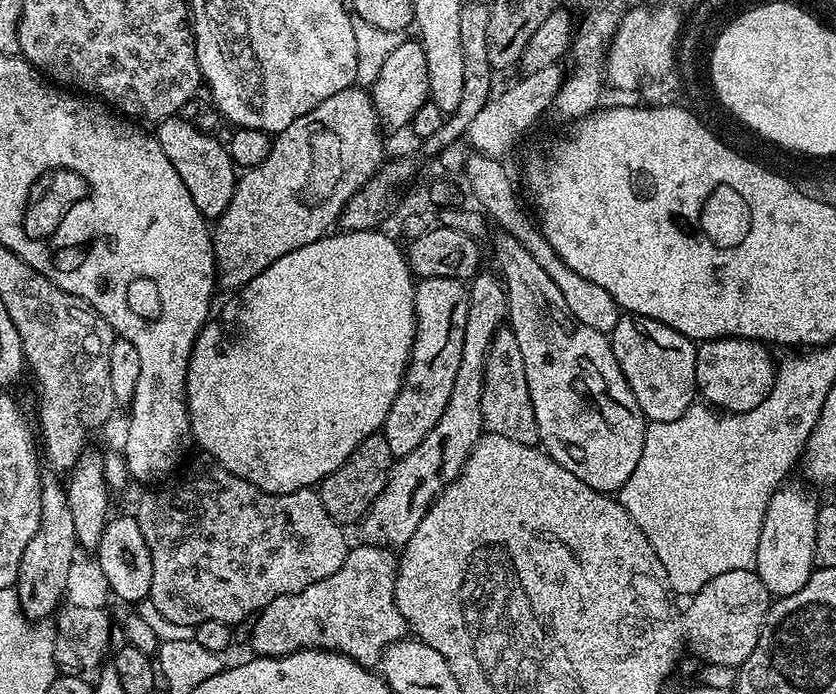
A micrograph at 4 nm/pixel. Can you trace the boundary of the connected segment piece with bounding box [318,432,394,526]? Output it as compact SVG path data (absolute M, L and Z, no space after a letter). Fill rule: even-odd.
M382 432L364 438L351 452L350 458L344 464L337 465L337 468L320 482L318 491L326 512L344 526L348 525L348 522L354 524L362 520L374 498L385 488L393 463L390 446Z

